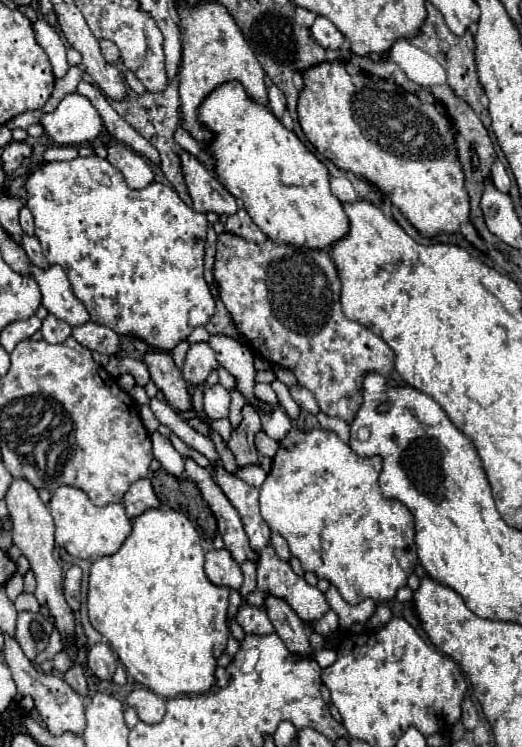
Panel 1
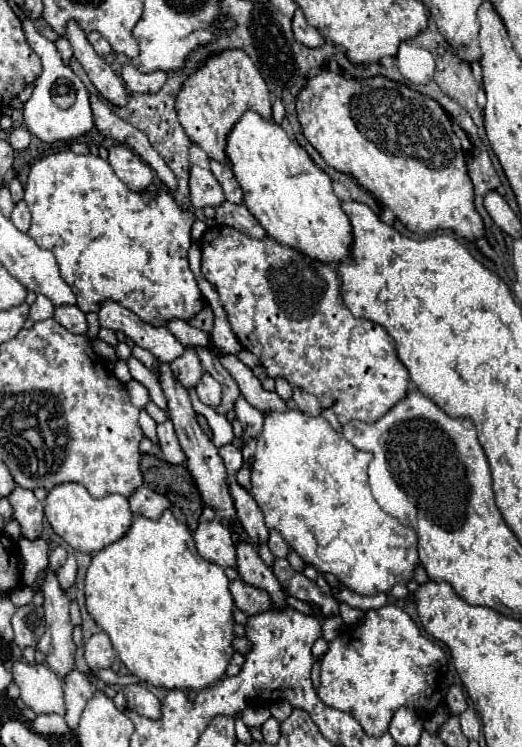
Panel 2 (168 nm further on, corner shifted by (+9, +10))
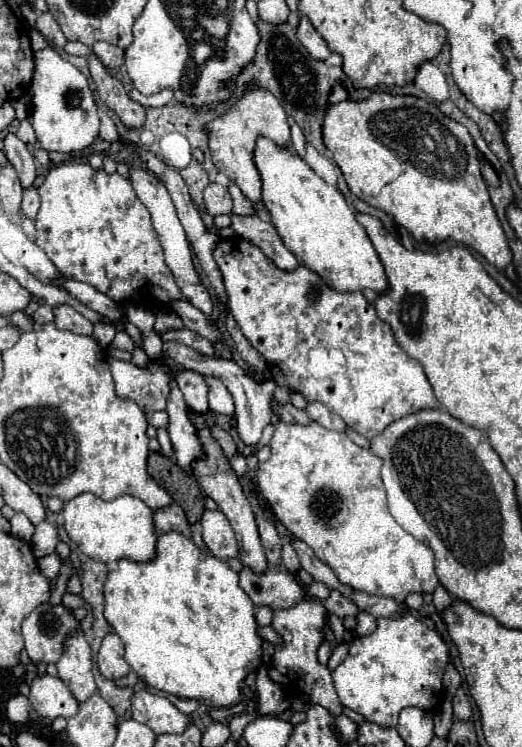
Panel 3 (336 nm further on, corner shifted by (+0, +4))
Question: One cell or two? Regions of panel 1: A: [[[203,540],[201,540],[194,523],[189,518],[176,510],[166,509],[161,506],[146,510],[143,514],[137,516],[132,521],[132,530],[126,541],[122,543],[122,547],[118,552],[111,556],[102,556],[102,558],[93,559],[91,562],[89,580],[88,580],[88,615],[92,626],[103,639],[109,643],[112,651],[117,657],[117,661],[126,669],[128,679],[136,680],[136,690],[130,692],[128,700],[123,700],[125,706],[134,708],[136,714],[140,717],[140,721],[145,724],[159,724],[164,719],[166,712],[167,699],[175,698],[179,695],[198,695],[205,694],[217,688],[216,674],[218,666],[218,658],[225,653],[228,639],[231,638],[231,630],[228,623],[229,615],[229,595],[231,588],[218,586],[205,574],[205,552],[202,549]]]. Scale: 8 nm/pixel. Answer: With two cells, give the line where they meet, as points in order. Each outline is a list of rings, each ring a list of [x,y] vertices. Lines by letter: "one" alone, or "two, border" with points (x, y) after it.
A: two, border (136, 685), (148, 687), (166, 699)

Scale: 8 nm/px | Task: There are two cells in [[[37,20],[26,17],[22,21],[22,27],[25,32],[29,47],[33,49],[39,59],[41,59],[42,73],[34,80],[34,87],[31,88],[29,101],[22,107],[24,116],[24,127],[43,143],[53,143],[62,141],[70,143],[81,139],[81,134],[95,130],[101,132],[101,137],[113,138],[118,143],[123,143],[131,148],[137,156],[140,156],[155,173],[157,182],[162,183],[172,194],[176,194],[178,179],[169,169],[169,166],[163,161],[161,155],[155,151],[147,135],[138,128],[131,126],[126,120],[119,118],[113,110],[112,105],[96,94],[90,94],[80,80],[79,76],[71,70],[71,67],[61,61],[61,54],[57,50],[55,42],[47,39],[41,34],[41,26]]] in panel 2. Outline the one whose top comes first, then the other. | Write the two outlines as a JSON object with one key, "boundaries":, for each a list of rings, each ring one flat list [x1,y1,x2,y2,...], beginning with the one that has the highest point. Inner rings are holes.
{"boundaries":[[[26,17,22,21,29,47,37,53,42,65,42,73,37,80,34,80,29,101,22,107,24,127,33,137,43,143,62,141,68,144,81,139,82,137,79,137,81,134,95,130,89,100,90,93,71,67,61,61,61,54,58,52,55,42,51,42,43,36,40,32,41,26,37,27,35,24,38,24,37,20,30,17]],[[90,94,89,100,94,118,95,132,99,130,99,132,101,132,101,137,113,138,116,142,123,143,125,146,128,146,128,148,131,148,137,156,140,156,141,159,152,168,157,182,162,183,162,185,172,192,172,194,176,194,178,179,176,179,176,176,174,176,174,173,169,169,169,166,163,161,161,155,155,151,155,148,152,143,150,143,147,135,138,128,131,126,126,120,119,118,119,116,111,110,112,105,110,105,108,101,102,99,102,97,99,97,96,94]]]}

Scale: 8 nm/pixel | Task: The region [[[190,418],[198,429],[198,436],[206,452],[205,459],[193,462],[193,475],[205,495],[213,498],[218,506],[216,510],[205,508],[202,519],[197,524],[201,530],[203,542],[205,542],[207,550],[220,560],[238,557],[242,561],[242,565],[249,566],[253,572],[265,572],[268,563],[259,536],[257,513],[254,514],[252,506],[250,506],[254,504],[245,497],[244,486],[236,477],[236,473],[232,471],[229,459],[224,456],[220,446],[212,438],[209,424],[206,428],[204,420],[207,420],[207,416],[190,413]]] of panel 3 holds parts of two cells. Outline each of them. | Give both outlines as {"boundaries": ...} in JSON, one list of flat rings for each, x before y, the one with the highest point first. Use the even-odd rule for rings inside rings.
{"boundaries":[[[191,414,190,418,196,428,198,429,198,436,202,441,202,446,206,452,206,458,193,462,193,475,198,480,199,487,204,491,205,495,209,498,213,498,216,501,219,510,228,517,228,521,234,533,239,546,238,559,242,561,242,565,249,566,255,573,265,572,268,563,266,555,261,544,259,536,259,530,257,525,257,513,252,512,252,501,248,501,243,491,244,486,241,481,236,477,236,473,232,471,230,461,224,456,222,449,216,443,216,440,211,436,211,429,209,424,204,424,204,420,207,420,207,416,200,414]],[[205,508,197,526,201,530,207,550,213,556,220,560,238,557,239,546,234,529,222,510]]]}

